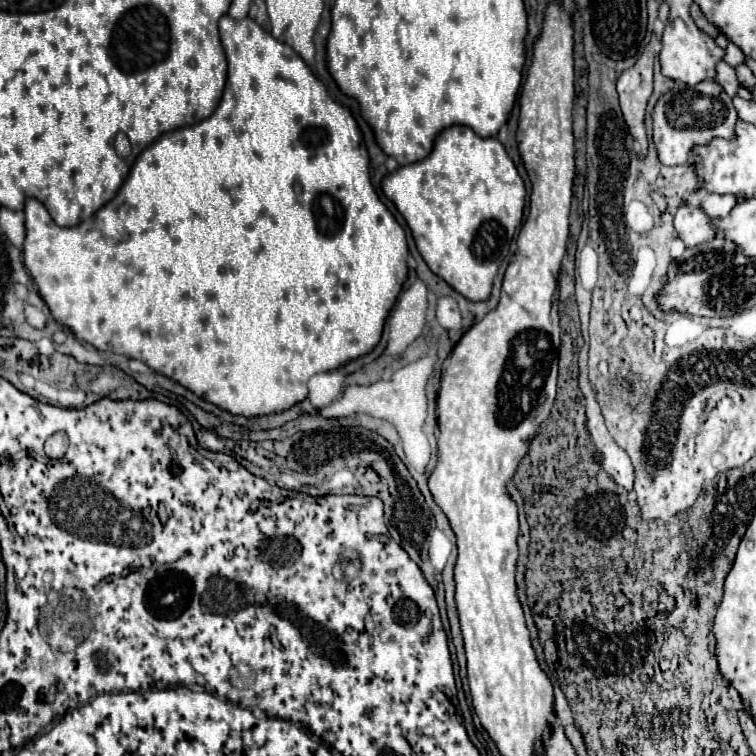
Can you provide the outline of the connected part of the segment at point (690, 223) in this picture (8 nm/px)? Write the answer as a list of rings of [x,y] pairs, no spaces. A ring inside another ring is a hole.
[[[684,204],[676,212],[674,226],[678,236],[686,242],[688,248],[708,242],[716,236],[716,228],[712,228],[712,218],[702,210],[702,206]]]

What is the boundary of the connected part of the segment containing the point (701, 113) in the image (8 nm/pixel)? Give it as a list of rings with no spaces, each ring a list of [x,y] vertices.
[[[704,80],[696,86],[686,86],[678,82],[672,90],[668,90],[656,104],[652,112],[654,120],[654,144],[658,148],[658,158],[662,164],[676,166],[690,162],[692,148],[710,144],[714,138],[726,138],[730,140],[734,134],[734,126],[738,122],[736,108],[732,104],[732,98],[720,88],[720,84]]]

